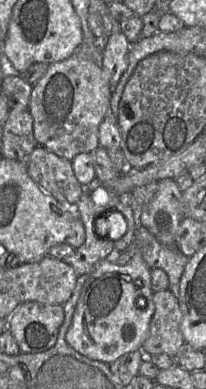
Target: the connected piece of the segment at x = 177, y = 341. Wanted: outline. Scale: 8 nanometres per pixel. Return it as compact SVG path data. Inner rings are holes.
M166 289L155 292L153 301L155 310L141 349L145 355L166 354L175 357L185 343L180 328L182 312L178 299Z

